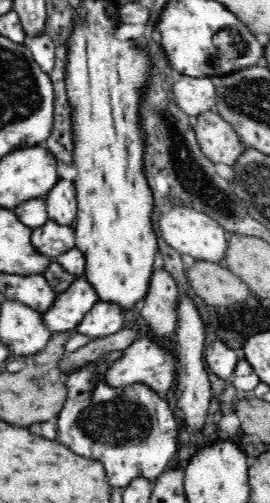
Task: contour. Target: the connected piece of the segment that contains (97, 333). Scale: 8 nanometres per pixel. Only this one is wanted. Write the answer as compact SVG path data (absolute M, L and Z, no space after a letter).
M98 301L77 325L76 331L94 340L105 338L124 328L125 311L118 304Z

